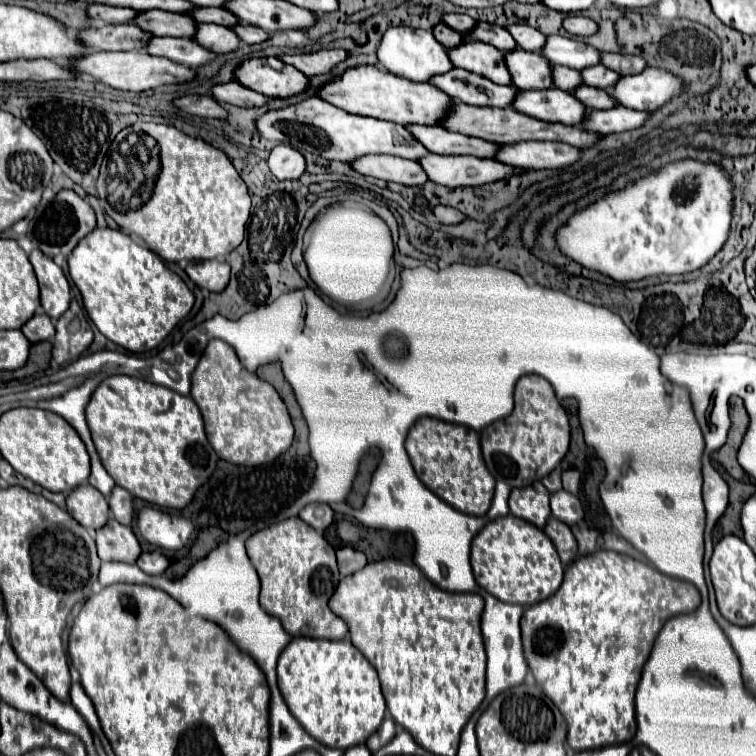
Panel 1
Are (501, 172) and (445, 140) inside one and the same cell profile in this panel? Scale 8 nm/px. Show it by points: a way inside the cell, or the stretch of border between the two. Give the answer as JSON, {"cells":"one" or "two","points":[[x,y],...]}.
{"cells":"two","points":[[430,154],[448,156],[470,155],[473,157],[480,157],[481,159],[494,159],[496,157]]}

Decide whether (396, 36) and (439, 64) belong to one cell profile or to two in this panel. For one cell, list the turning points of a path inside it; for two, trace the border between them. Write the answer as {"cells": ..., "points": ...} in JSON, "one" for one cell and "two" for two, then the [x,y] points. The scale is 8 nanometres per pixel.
{"cells":"one","points":[[416,51]]}

